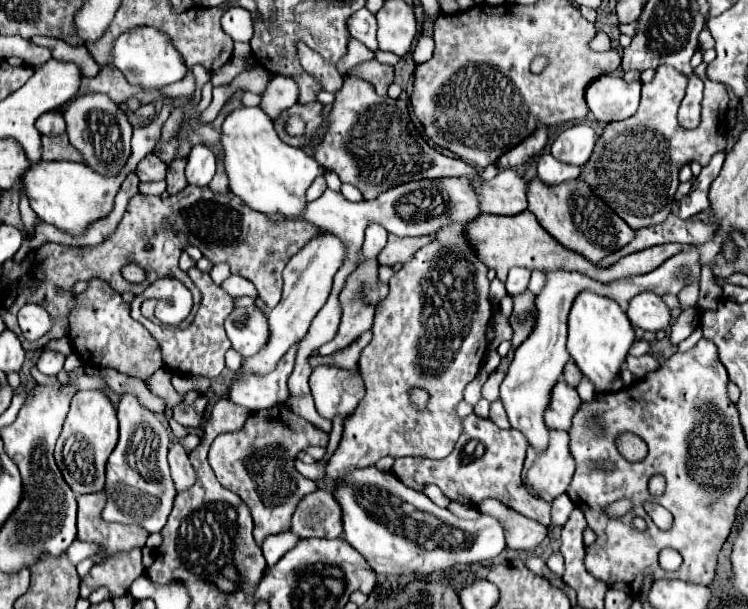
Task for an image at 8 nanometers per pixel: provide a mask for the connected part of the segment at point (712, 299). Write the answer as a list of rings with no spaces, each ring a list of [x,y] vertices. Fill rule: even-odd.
[[[705,263],[703,271],[701,271],[701,297],[699,297],[699,307],[703,307],[703,309],[715,309],[717,301],[723,295],[721,287],[715,285],[713,277],[715,275],[711,269],[711,263]]]

